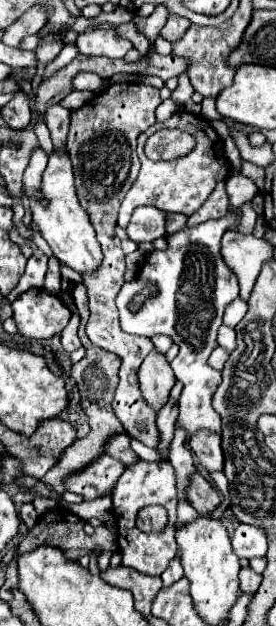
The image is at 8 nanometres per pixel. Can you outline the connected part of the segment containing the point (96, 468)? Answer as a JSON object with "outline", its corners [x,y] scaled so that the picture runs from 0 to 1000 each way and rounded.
{"outline":[[[362,725],[341,738],[326,738],[304,751],[275,751],[246,760],[232,760],[232,780],[246,786],[290,789],[304,799],[341,799],[355,792],[377,792],[406,786],[406,776],[449,754],[449,741]]]}

